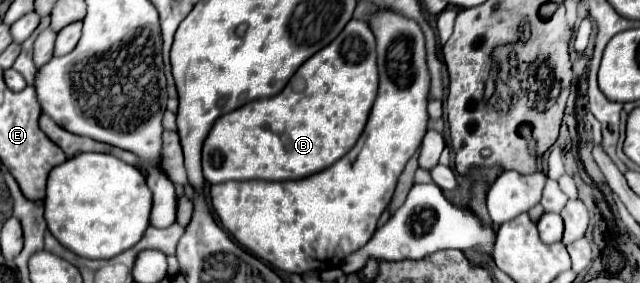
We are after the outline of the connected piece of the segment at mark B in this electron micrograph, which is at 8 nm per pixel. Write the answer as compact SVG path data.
M350 20L336 40L332 40L296 70L280 94L254 100L234 112L222 114L214 122L202 148L204 178L210 184L228 180L296 180L332 166L360 138L368 122L370 108L376 100L376 90L378 66L374 34L366 22Z

